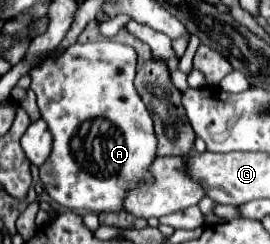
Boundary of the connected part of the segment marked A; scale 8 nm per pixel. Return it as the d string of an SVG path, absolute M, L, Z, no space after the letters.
M101 40L73 44L61 56L47 56L29 70L31 90L37 96L41 118L49 124L53 134L53 150L45 164L39 166L39 176L47 194L57 204L71 210L91 210L97 214L121 212L127 190L135 188L141 178L151 182L147 168L151 160L155 160L157 144L151 114L133 86L136 67L137 52L131 46L115 40Z

